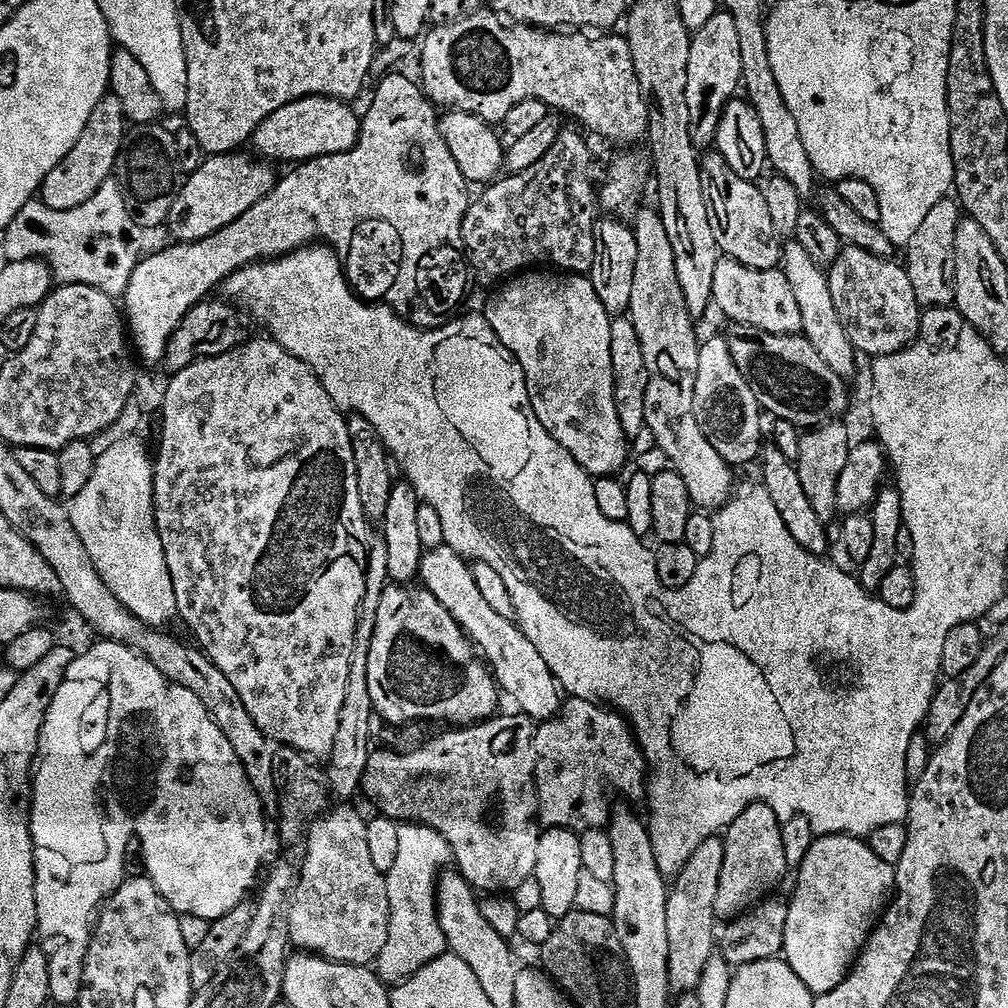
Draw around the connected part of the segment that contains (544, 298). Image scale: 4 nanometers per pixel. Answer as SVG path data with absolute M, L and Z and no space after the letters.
M532 270L527 274L520 274L509 279L500 290L501 292L489 302L486 315L494 334L502 342L502 346L506 346L506 350L510 350L510 354L522 366L530 394L530 402L534 406L534 414L538 414L538 422L542 422L544 429L576 459L578 466L583 468L589 476L593 478L615 477L616 471L628 460L630 440L624 435L622 422L618 422L618 410L614 406L614 370L612 369L612 355L610 354L610 330L612 329L613 317L609 316L606 306L602 306L602 298L598 298L598 294L594 294L591 279L584 274L557 274L552 270Z

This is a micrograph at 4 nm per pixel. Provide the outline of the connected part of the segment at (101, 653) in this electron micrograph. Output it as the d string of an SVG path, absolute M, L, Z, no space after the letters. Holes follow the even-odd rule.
M101 639L101 640L100 640L100 641L99 641L99 642L96 642L96 643L100 643L100 644L96 644L96 645L94 645L94 646L93 646L93 648L88 648L88 649L86 649L86 650L85 650L85 652L84 652L84 653L82 653L82 654L81 654L81 656L80 656L80 653L79 653L79 655L77 655L77 656L76 656L76 657L75 657L75 659L73 659L73 662L72 662L72 665L71 665L71 666L70 666L70 667L69 667L69 668L68 668L68 669L67 669L67 670L66 670L66 678L65 678L65 679L64 679L64 684L63 684L63 685L62 685L62 686L58 686L58 694L54 694L54 702L50 702L50 710L49 710L49 711L48 711L48 712L47 712L47 713L46 713L46 715L45 715L45 716L44 716L44 725L43 725L43 726L42 726L42 730L41 730L41 731L40 731L40 745L39 745L39 746L38 746L38 750L37 750L37 751L36 751L36 759L35 759L35 761L34 761L34 783L33 783L33 785L32 785L32 846L33 846L33 848L35 848L35 849L36 849L36 901L37 901L37 902L38 902L38 922L37 922L37 923L36 923L36 936L37 936L37 937L38 937L38 947L39 947L39 948L40 948L40 949L42 949L42 951L44 951L44 953L45 953L45 954L46 954L46 958L47 958L47 959L48 959L48 961L49 961L49 962L50 962L50 994L51 994L51 995L52 995L52 1000L53 1000L53 1001L55 1001L55 1003L57 1003L57 1002L58 1002L58 1003L60 1003L60 1004L72 1004L72 1005L75 1005L75 1004L76 1004L76 1003L77 1003L77 1001L79 1001L79 999L80 999L80 991L81 991L81 990L82 990L82 970L83 970L83 969L84 969L84 959L85 959L85 958L86 958L86 954L87 954L87 953L88 953L88 947L89 947L89 946L90 946L90 942L91 942L91 941L92 941L92 930L93 930L93 927L94 927L94 925L95 925L95 922L96 922L96 918L97 918L97 915L98 915L98 913L99 913L99 911L100 911L100 909L101 909L101 908L103 908L103 906L104 906L104 901L105 901L105 900L107 900L107 899L108 899L108 897L110 897L110 896L112 896L112 895L114 895L114 894L115 894L115 893L116 893L116 891L117 891L117 890L118 890L118 889L119 889L119 888L120 888L120 886L121 886L121 884L123 884L123 883L124 883L124 881L125 881L125 879L126 879L126 877L125 877L125 874L124 874L124 870L123 870L123 858L124 858L124 857L125 857L125 853L126 853L126 844L127 844L127 842L129 842L129 840L130 840L130 839L131 839L131 838L133 838L133 837L134 837L134 836L135 836L135 837L136 837L136 838L138 838L138 839L140 839L140 840L141 840L141 844L142 844L142 850L143 850L143 851L144 851L144 860L145 860L145 866L146 866L146 868L147 868L147 873L146 873L146 875L147 875L147 877L148 877L148 879L149 879L149 880L152 880L152 881L153 881L153 882L154 882L154 886L155 886L155 887L156 887L156 889L157 889L157 890L158 890L158 894L162 894L162 898L166 898L166 902L170 902L170 906L171 906L171 907L172 907L172 908L173 908L173 909L174 909L174 910L175 910L175 911L176 911L176 913L178 913L178 914L179 914L179 915L180 915L180 916L193 916L193 917L194 917L194 918L202 918L202 919L203 919L203 920L207 920L207 921L209 921L209 922L211 922L211 921L213 921L213 920L217 920L217 919L218 919L218 918L222 918L222 917L223 917L223 916L225 916L225 915L226 915L226 914L230 914L230 913L231 913L231 912L232 912L232 911L234 911L234 910L235 910L235 909L236 909L236 908L237 908L237 906L238 906L238 905L240 905L240 904L242 904L242 903L245 903L245 900L246 900L246 897L247 897L247 896L244 896L244 895L246 895L246 894L247 894L247 892L248 892L248 891L250 891L250 890L251 890L251 888L252 888L252 887L253 887L253 888L252 888L252 891L253 891L253 889L255 889L255 888L256 888L256 887L257 887L257 884L258 884L258 877L259 877L259 876L260 876L260 875L261 875L261 872L260 872L260 859L262 859L262 858L263 858L263 856L264 856L264 815L266 815L266 809L265 809L265 807L264 807L264 803L262 803L262 801L260 801L260 795L259 795L259 794L258 794L258 793L257 793L257 792L256 792L256 791L254 791L254 789L253 789L253 788L252 788L252 787L251 787L251 786L250 786L250 782L249 782L249 781L248 781L248 776L247 776L247 774L245 774L245 772L244 772L244 768L243 768L243 766L241 766L241 764L240 764L240 763L239 763L239 762L238 762L238 758L237 758L237 757L236 757L236 755L235 755L235 754L234 754L234 746L230 746L230 742L226 742L226 734L222 734L222 730L218 730L218 726L217 726L217 725L216 725L216 723L214 723L214 721L213 721L213 720L212 720L212 719L211 719L211 718L210 718L210 714L209 714L209 713L208 713L208 711L207 711L207 710L206 710L206 706L202 706L202 702L198 702L198 697L197 697L197 696L196 696L196 695L195 695L195 694L190 694L190 690L186 690L186 686L178 686L178 685L177 685L177 684L175 684L175 683L174 683L174 682L170 682L170 681L169 681L169 680L167 680L167 679L166 679L166 677L164 677L164 676L163 676L163 674L162 674L162 673L161 673L161 672L159 672L159 671L158 671L158 670L157 670L157 669L156 669L156 668L155 668L155 667L154 667L154 666L153 666L153 664L151 664L151 662L149 662L149 661L148 661L148 660L147 660L147 659L146 659L146 658L145 658L145 656L142 656L142 655L140 655L140 653L138 653L138 652L133 652L133 651L132 651L132 649L130 649L130 648L127 648L127 646L126 646L126 645L125 645L125 644L115 644L115 642L113 642L113 641L112 641L112 640L105 640L105 639ZM143 808L152 808L152 816L151 816L151 814L150 814L150 813L148 813L148 812L144 812L144 813L142 813L142 814L141 814L141 816L140 816L140 817L138 817L138 818L137 818L137 820L136 820L136 815L138 815L138 814L139 814L139 812L140 812L140 811L142 811L142 810L143 810Z

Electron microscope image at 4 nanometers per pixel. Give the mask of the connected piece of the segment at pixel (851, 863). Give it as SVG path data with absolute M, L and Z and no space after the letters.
M816 836L795 876L796 889L788 900L782 956L794 974L806 982L813 997L825 996L849 976L868 943L868 937L880 923L896 890L896 870L893 865L882 862L882 858L878 858L878 854L874 854L871 846L861 837Z

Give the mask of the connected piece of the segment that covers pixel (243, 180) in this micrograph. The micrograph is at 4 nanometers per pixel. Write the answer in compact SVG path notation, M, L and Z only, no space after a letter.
M244 154L209 155L197 172L189 175L183 181L180 191L176 193L176 201L166 225L167 231L172 231L171 239L173 241L193 244L202 238L210 238L210 234L214 234L218 230L230 226L230 222L242 218L242 214L246 214L246 210L250 210L255 204L265 200L274 190L278 179L278 172L272 169L275 167L263 159L253 158L251 155L249 155L250 157L240 155Z

